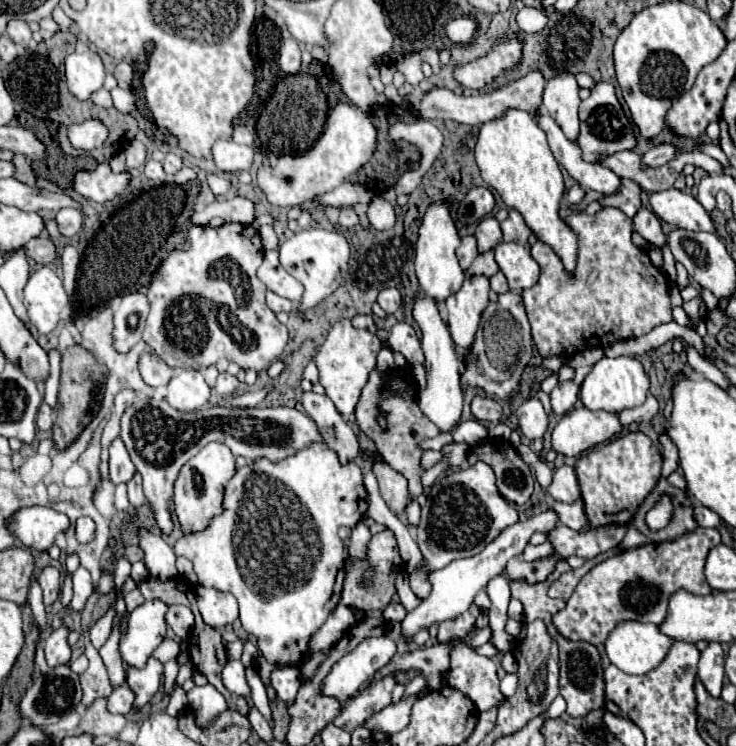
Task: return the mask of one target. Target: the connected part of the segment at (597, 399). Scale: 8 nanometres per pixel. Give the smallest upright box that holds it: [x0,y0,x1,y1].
[581,357,649,411]

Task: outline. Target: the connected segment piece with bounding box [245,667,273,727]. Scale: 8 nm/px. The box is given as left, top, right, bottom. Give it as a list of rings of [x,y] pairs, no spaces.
[[[245,667],[245,673],[247,673],[247,685],[251,689],[251,699],[255,701],[257,709],[261,711],[265,721],[273,727],[273,711],[271,711],[271,705],[269,705],[267,693],[265,693],[265,685],[263,685],[259,673],[255,671],[255,667]]]

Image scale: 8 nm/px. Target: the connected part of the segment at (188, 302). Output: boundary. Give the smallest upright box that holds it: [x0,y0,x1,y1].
[143,223,287,373]

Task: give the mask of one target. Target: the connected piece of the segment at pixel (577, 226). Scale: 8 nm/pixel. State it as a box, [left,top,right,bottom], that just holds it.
[523,207,671,359]

